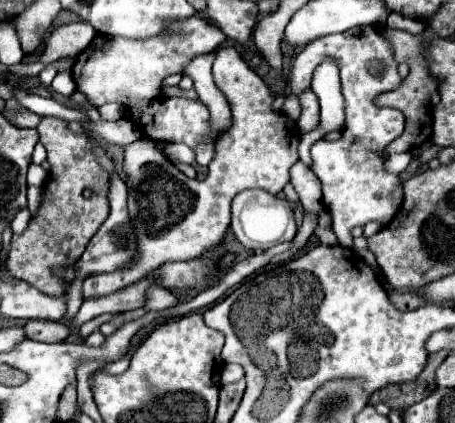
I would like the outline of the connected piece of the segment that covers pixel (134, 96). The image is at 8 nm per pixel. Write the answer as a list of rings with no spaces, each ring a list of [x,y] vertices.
[[[192,16],[186,22],[182,20],[180,24],[176,24],[174,30],[174,34],[162,34],[148,40],[128,40],[122,36],[96,34],[92,44],[80,56],[76,56],[76,64],[72,68],[72,76],[76,80],[78,90],[86,94],[94,102],[94,106],[118,102],[128,110],[128,116],[136,116],[136,102],[160,96],[162,82],[166,76],[184,72],[184,64],[188,60],[192,60],[198,54],[212,52],[228,40],[228,36],[218,26],[206,22],[200,16]]]

